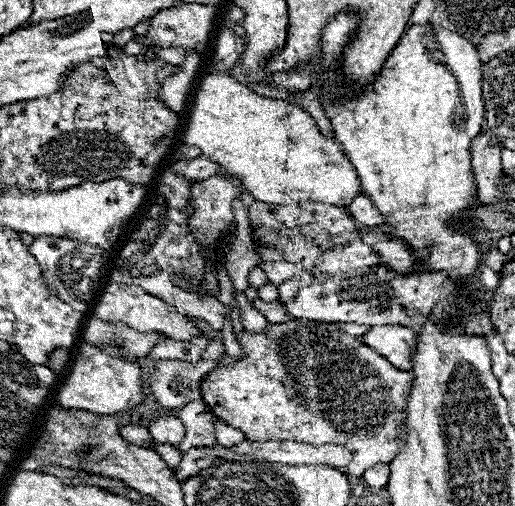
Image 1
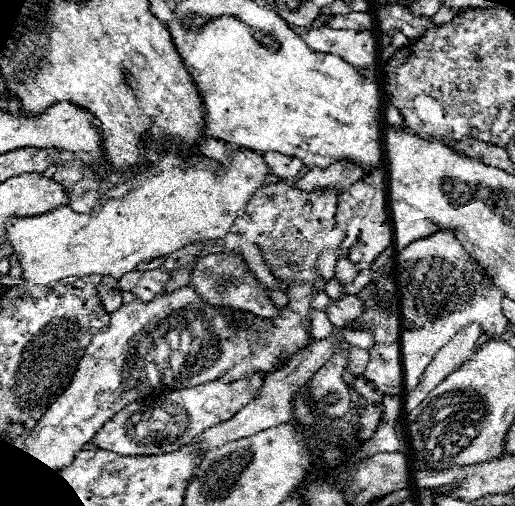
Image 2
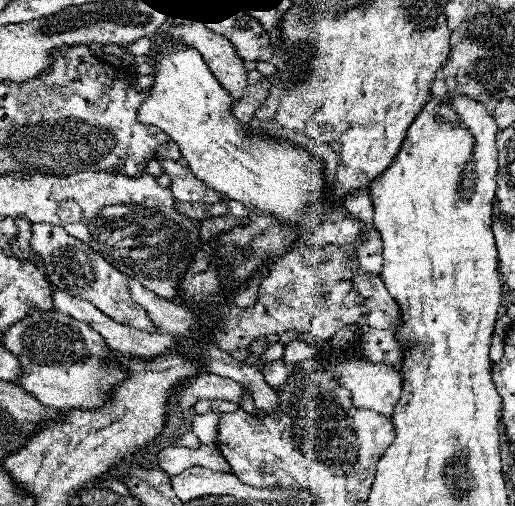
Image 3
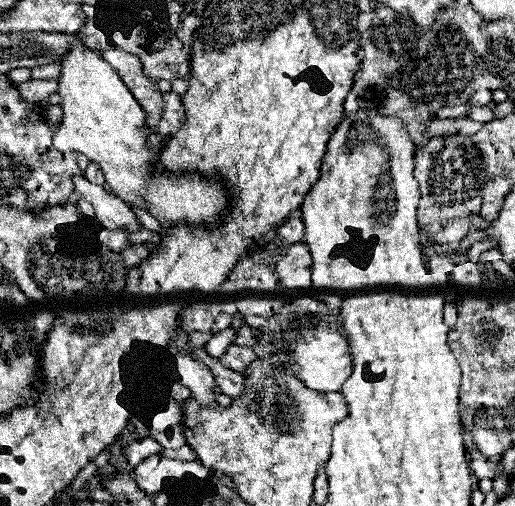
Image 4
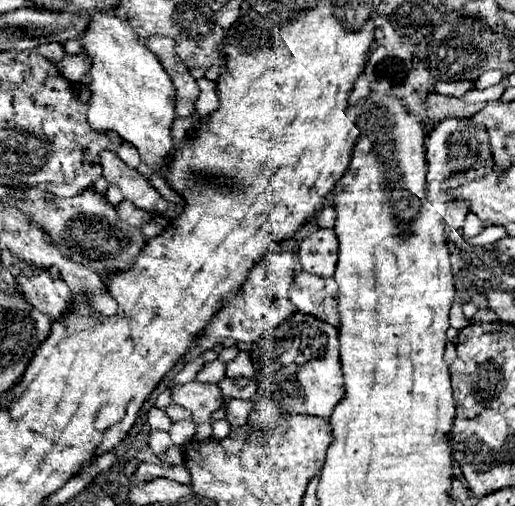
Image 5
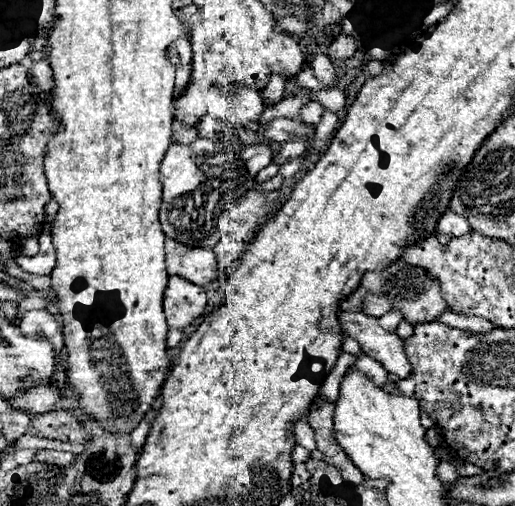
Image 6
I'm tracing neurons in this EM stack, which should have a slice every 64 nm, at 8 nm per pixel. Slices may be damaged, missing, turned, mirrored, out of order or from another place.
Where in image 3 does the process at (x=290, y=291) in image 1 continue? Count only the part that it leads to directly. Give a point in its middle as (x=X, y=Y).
(x=297, y=352)

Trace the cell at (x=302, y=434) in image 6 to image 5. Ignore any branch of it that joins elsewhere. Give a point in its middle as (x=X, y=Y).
(x=207, y=103)

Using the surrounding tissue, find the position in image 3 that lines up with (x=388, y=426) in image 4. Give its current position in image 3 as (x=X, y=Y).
(x=427, y=451)

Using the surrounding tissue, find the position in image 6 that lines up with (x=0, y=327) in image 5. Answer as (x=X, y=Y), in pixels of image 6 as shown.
(x=496, y=189)

